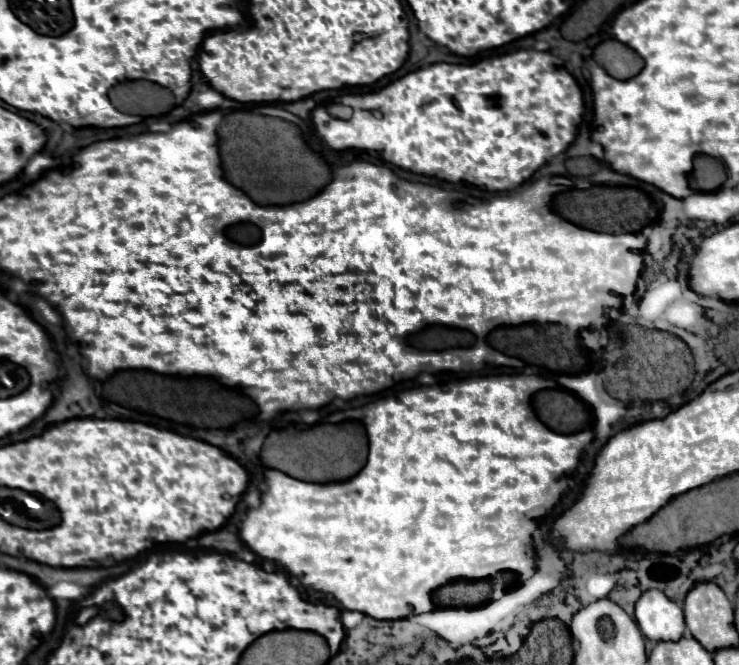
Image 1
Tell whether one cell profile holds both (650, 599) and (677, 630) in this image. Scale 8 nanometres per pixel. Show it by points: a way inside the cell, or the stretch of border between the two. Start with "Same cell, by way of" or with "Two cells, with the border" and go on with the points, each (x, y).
Same cell, by way of (662, 616)

